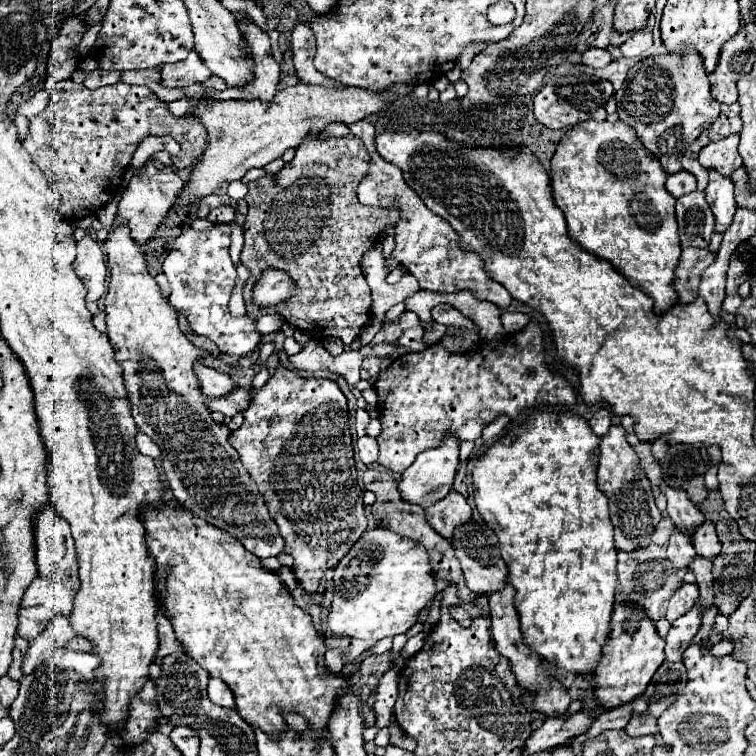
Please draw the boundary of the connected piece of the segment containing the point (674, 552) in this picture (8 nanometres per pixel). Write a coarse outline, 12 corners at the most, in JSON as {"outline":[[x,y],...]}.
{"outline":[[671,532],[667,560],[673,568],[689,568],[695,560],[685,534]]}

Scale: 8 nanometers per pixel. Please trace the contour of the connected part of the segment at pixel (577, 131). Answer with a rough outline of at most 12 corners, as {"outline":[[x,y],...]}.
{"outline":[[625,122],[563,134],[569,236],[665,312],[681,256],[665,170]]}

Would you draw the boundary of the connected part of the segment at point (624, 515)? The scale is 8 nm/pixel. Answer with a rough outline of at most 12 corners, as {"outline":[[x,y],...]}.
{"outline":[[621,426],[601,438],[597,486],[615,548],[651,544],[661,522]]}

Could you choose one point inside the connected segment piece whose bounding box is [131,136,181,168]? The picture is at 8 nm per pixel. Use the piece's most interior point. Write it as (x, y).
(148, 146)

